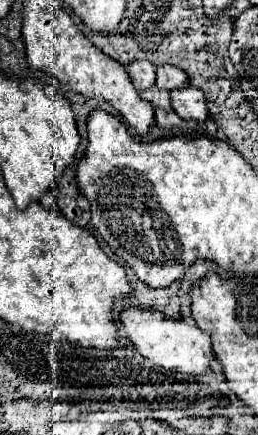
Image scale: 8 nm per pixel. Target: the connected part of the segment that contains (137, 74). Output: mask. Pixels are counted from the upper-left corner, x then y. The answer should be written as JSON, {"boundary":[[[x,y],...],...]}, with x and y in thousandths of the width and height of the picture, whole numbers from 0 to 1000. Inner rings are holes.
{"boundary":[[[523,140],[492,154],[492,168],[508,172],[508,186],[539,209],[601,195],[601,154],[578,140]]]}

